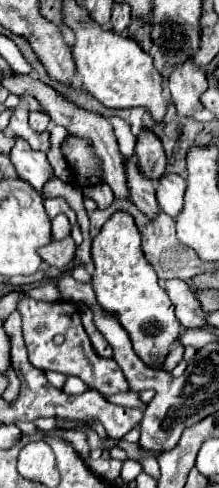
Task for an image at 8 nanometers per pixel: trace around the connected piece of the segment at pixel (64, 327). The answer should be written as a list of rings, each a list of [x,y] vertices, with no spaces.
[[[24,297],[18,303],[18,311],[22,313],[24,321],[24,341],[28,347],[28,359],[36,369],[52,369],[64,375],[78,375],[90,389],[100,391],[104,397],[130,391],[128,381],[116,361],[104,359],[94,351],[82,327],[80,309],[74,303],[60,301],[56,305],[50,305],[32,297]]]

